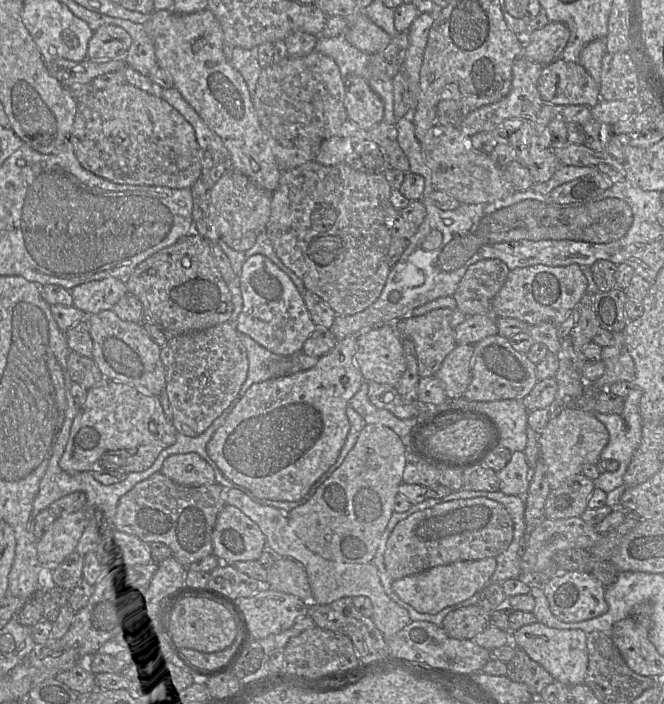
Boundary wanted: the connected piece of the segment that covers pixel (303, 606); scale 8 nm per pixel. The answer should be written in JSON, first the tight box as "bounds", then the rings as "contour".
{"bounds":[236,585,309,639],"contour":[[[264,585],[252,596],[236,600],[248,623],[250,639],[263,639],[288,630],[299,617],[307,615],[309,604]]]}

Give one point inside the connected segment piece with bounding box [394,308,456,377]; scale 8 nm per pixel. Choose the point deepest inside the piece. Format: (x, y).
(433, 337)

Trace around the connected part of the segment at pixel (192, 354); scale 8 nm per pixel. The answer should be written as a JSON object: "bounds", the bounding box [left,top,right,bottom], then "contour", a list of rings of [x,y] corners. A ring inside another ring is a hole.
{"bounds":[161,322,248,437],"contour":[[[224,322],[209,329],[176,335],[161,347],[165,367],[171,421],[178,433],[188,437],[202,434],[235,400],[247,378],[248,359],[235,325]]]}

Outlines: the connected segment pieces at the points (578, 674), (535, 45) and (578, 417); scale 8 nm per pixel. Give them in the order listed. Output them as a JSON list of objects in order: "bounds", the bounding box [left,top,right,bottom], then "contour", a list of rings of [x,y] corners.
[{"bounds":[510,622,588,686],"contour":[[[535,622],[510,632],[511,643],[566,686],[584,684],[588,668],[587,634],[577,629],[556,629]]]},{"bounds":[518,22,570,66],"contour":[[[549,22],[545,27],[531,34],[518,34],[524,43],[522,57],[529,62],[546,66],[562,59],[562,53],[570,38],[570,30],[561,22]]]},{"bounds":[538,408,609,490],"contour":[[[565,408],[555,412],[538,433],[540,458],[547,466],[547,480],[551,490],[558,489],[571,477],[580,474],[586,465],[599,462],[599,456],[609,441],[606,427],[591,411]]]}]

